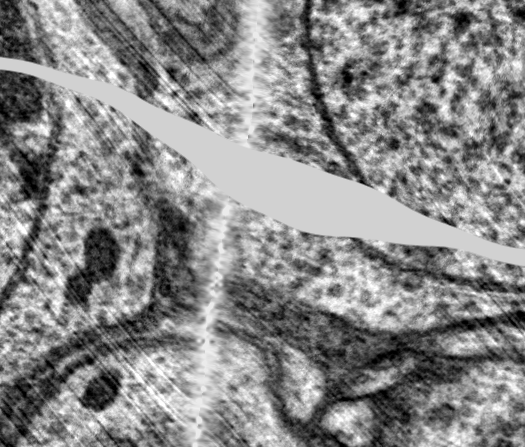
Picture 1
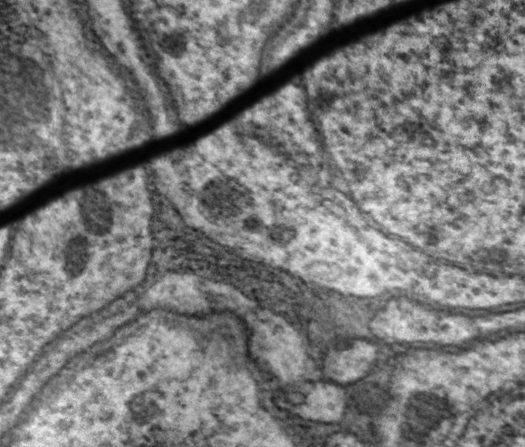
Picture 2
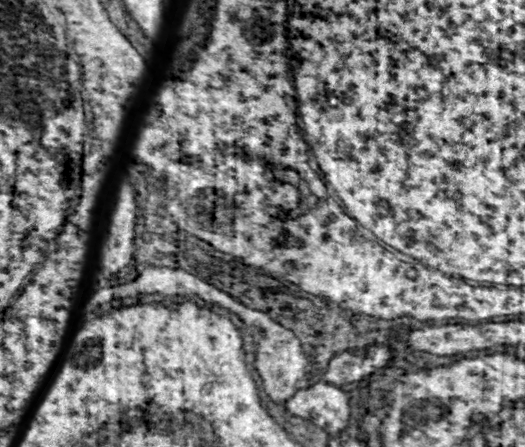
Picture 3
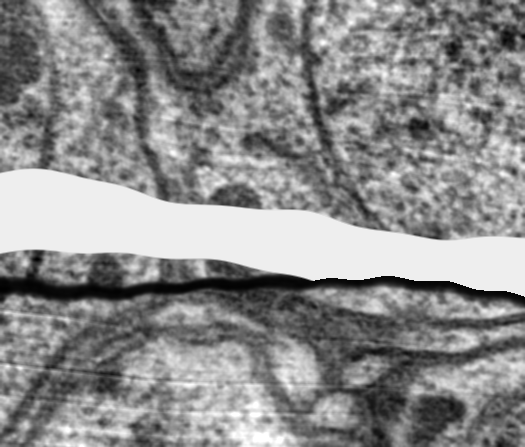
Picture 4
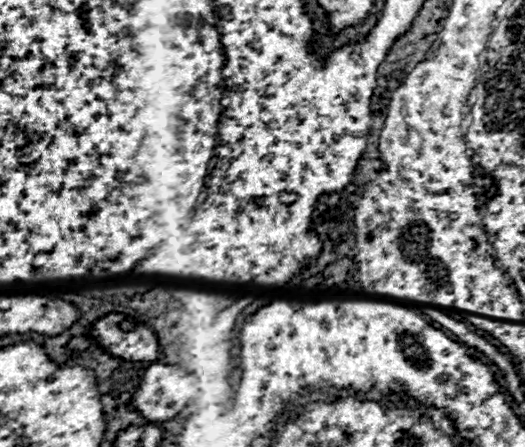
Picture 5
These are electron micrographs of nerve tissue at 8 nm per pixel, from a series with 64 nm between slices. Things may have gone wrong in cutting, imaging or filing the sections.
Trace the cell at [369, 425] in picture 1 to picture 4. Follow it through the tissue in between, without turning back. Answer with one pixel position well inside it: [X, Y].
[338, 410]

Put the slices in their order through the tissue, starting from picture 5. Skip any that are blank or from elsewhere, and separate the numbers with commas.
5, 1, 3, 4, 2

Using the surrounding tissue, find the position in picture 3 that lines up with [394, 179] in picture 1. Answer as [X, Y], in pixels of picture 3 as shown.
[377, 204]

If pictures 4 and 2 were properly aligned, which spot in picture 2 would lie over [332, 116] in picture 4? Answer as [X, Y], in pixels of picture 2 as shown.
[323, 112]

